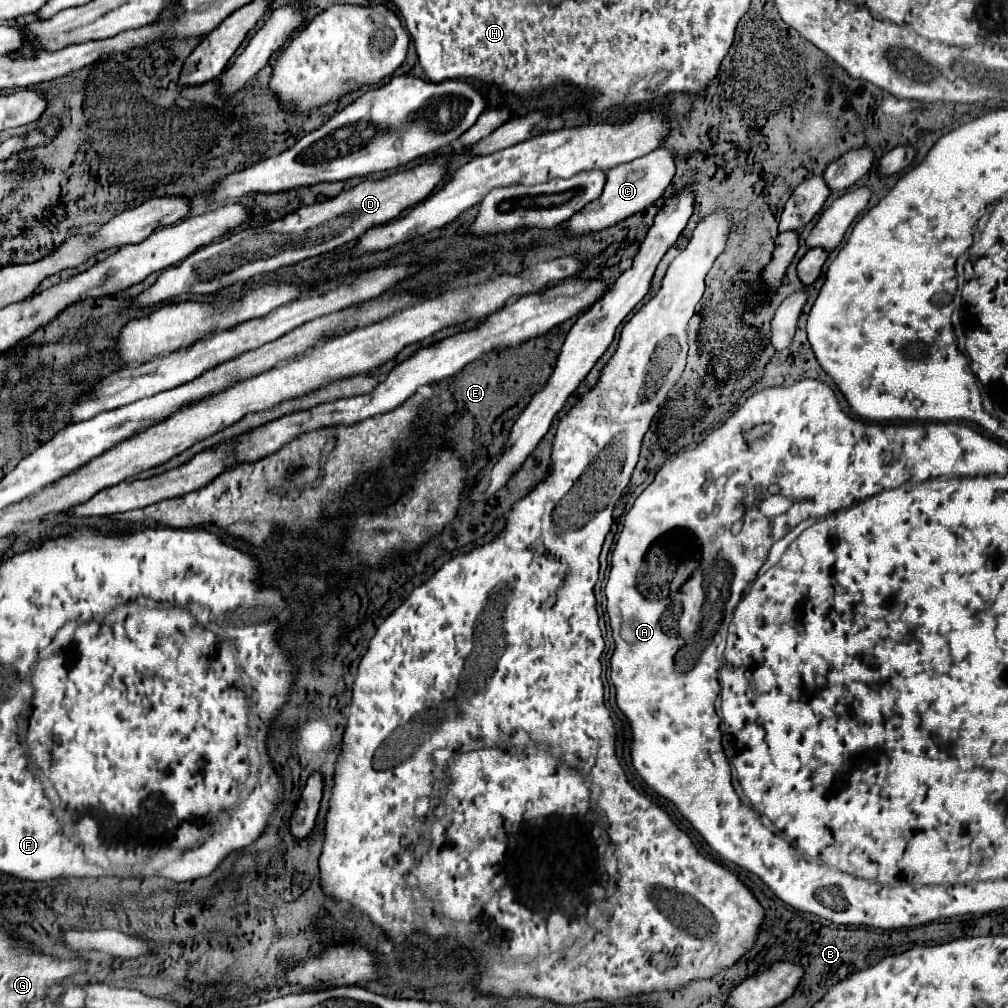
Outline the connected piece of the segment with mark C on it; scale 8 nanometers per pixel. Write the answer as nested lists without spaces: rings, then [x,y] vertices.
[[[655,149],[653,153],[649,153],[645,157],[639,157],[625,165],[617,165],[617,167],[609,169],[603,195],[563,223],[565,235],[581,237],[587,233],[595,233],[595,231],[607,229],[607,227],[631,217],[633,213],[639,213],[641,209],[649,207],[663,195],[663,191],[671,183],[673,175],[675,175],[675,159],[669,153],[669,149]]]

